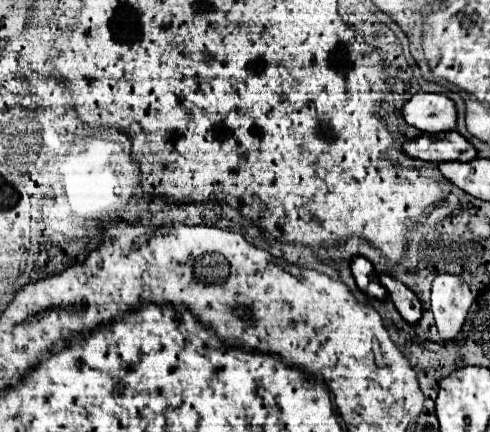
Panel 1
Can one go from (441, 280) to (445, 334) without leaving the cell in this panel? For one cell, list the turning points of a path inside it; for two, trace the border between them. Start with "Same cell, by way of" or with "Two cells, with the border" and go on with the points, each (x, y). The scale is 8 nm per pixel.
Same cell, by way of (442, 290), (448, 314)

